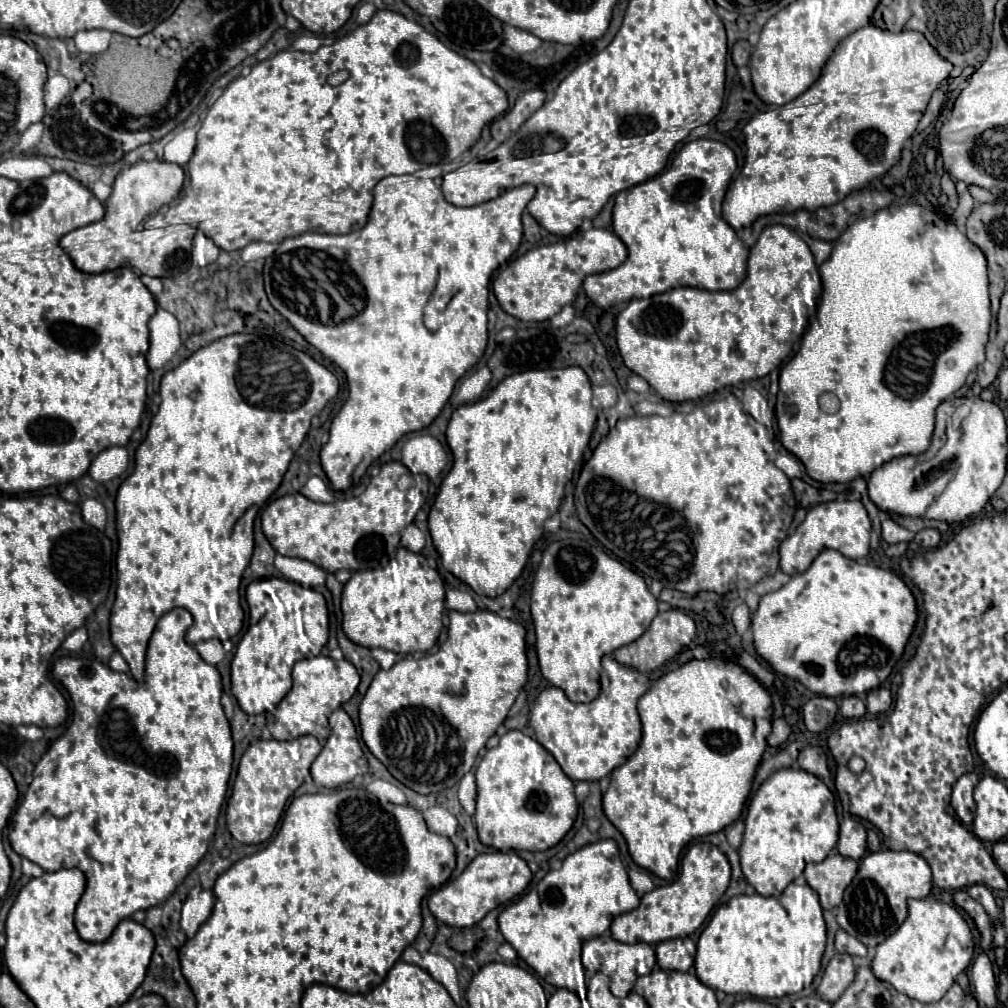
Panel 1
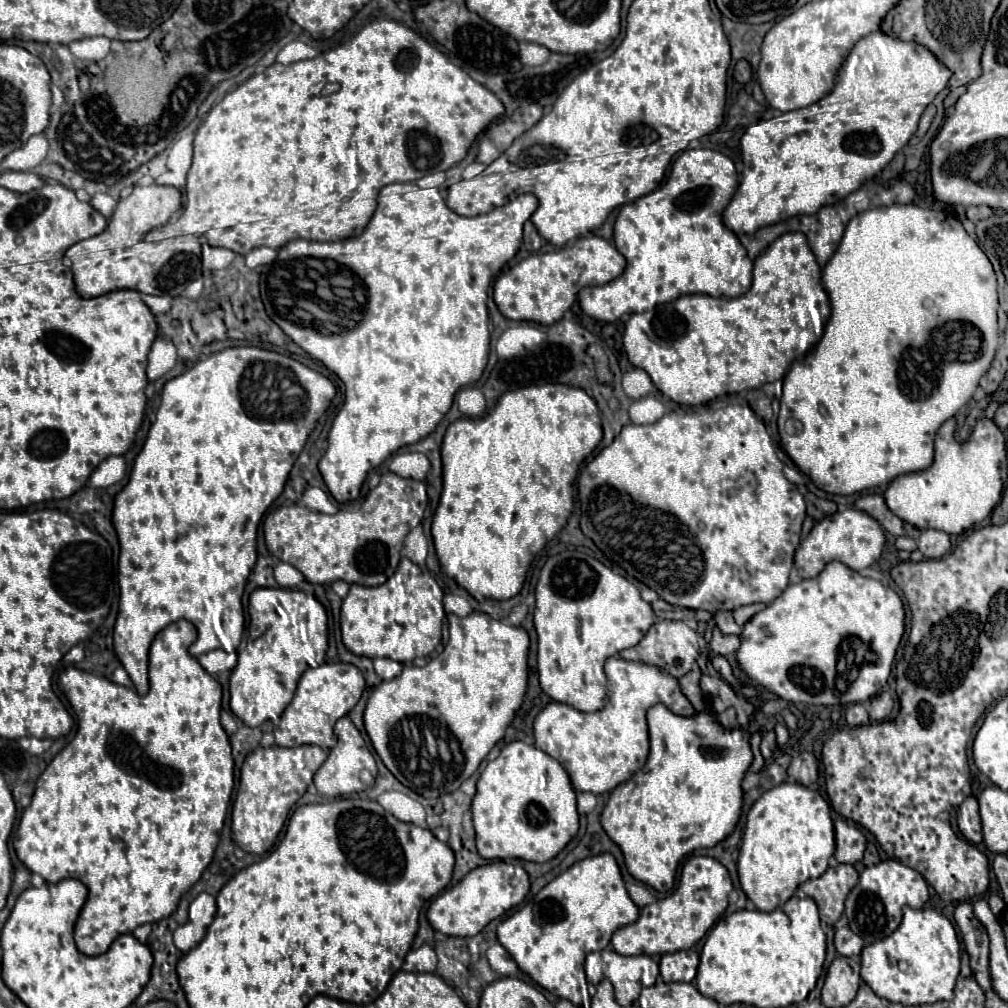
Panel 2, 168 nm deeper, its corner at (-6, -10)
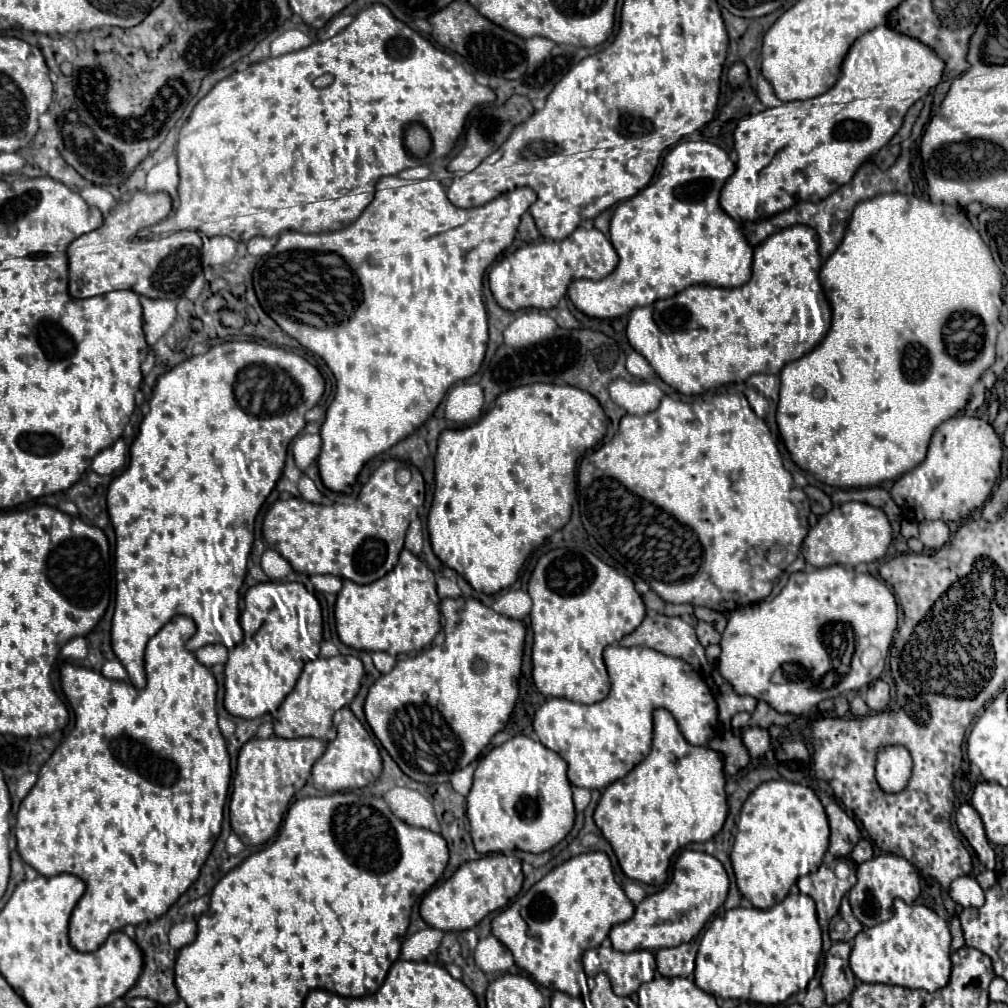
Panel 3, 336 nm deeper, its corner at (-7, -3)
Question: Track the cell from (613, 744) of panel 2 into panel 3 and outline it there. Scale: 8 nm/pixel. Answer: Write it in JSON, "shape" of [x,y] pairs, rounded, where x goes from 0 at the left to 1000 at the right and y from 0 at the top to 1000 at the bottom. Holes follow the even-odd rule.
{"shape":[[[603,641],[598,654],[607,685],[597,696],[581,700],[562,692],[544,692],[528,716],[536,736],[562,754],[563,774],[569,780],[599,784],[635,758],[645,748],[649,702],[665,704],[685,738],[702,738],[710,730],[712,706],[708,687],[683,657],[639,641]]]}

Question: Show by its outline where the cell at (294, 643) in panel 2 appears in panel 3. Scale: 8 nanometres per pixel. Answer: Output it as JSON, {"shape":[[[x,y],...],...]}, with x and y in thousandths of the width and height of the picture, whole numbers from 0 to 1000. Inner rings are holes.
{"shape":[[[260,577],[246,583],[242,591],[244,603],[238,611],[238,621],[242,625],[242,635],[232,645],[224,657],[224,690],[222,700],[230,710],[238,712],[258,712],[262,708],[274,708],[280,694],[290,687],[302,659],[313,655],[317,649],[319,635],[319,603],[310,587],[296,577]]]}

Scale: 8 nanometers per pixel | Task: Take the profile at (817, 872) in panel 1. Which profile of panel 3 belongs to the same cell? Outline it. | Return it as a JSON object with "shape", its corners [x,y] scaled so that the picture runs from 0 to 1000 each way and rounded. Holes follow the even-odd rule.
{"shape":[[[815,857],[808,866],[795,870],[791,879],[794,886],[806,889],[810,895],[812,911],[815,915],[821,915],[831,907],[835,889],[847,879],[849,867],[845,865],[841,873],[829,871],[827,863],[821,857]]]}

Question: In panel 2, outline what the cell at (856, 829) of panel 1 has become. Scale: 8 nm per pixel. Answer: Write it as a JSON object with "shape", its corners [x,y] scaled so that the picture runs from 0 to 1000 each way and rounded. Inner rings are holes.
{"shape":[[[828,813],[828,852],[832,856],[852,856],[858,844],[858,828],[838,813]]]}

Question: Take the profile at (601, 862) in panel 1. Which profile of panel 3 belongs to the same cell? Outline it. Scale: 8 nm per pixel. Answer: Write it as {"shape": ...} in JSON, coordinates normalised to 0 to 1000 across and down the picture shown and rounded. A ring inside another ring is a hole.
{"shape":[[[583,845],[562,853],[518,887],[514,897],[504,899],[488,913],[488,927],[510,946],[512,956],[534,976],[546,980],[548,987],[552,983],[562,984],[577,990],[580,997],[586,996],[577,946],[593,940],[609,917],[629,909],[629,897],[609,873],[603,847]]]}

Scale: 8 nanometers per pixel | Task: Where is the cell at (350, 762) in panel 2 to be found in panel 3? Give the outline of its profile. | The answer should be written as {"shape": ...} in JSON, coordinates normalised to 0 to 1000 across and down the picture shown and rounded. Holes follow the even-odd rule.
{"shape":[[[345,700],[337,702],[331,708],[331,720],[335,726],[333,734],[325,736],[323,746],[310,762],[312,780],[321,786],[339,786],[339,784],[351,784],[369,778],[379,766],[379,752],[367,726],[357,718],[357,714],[349,708]]]}

